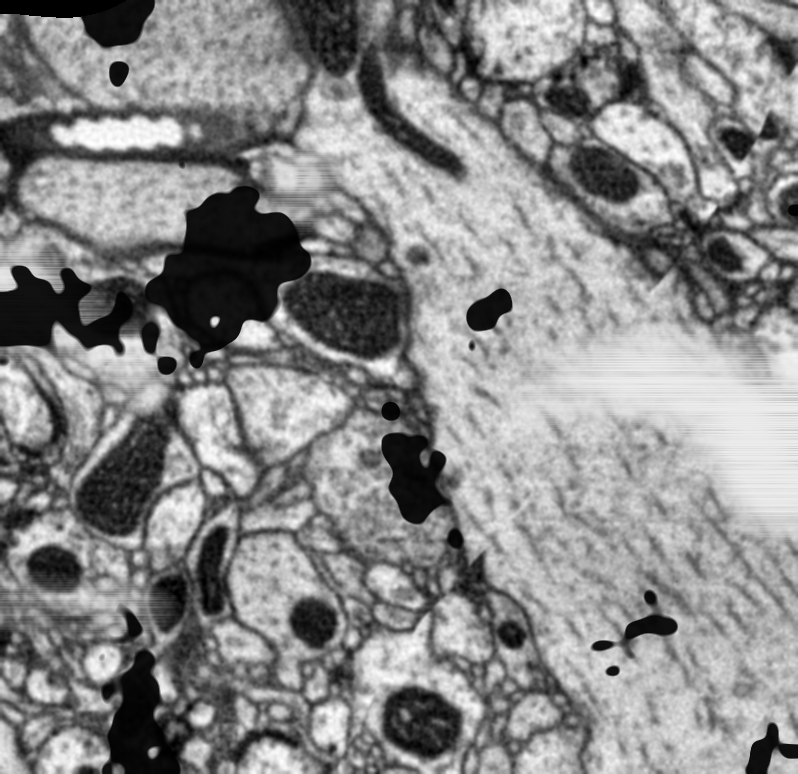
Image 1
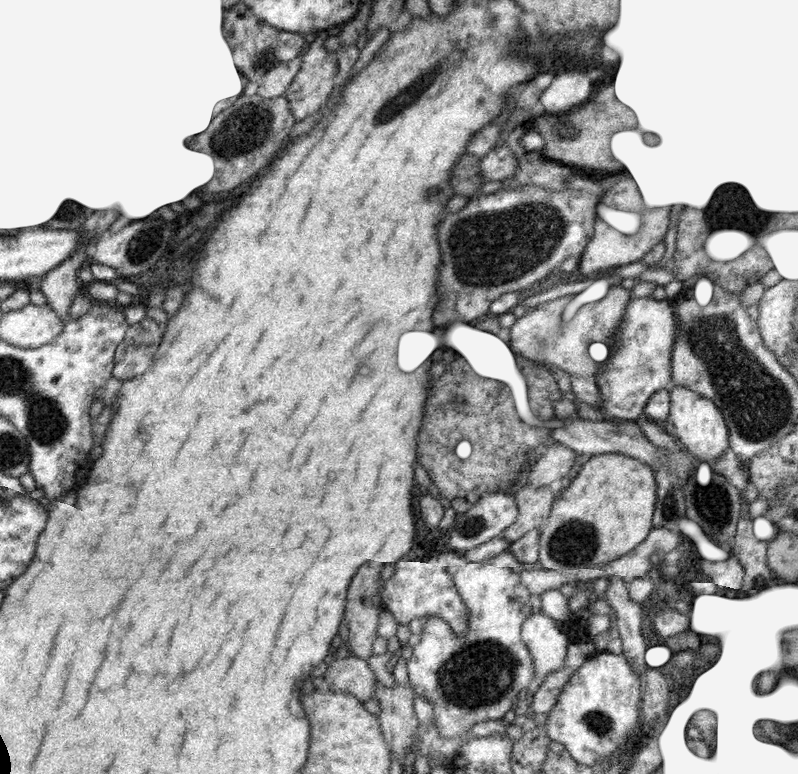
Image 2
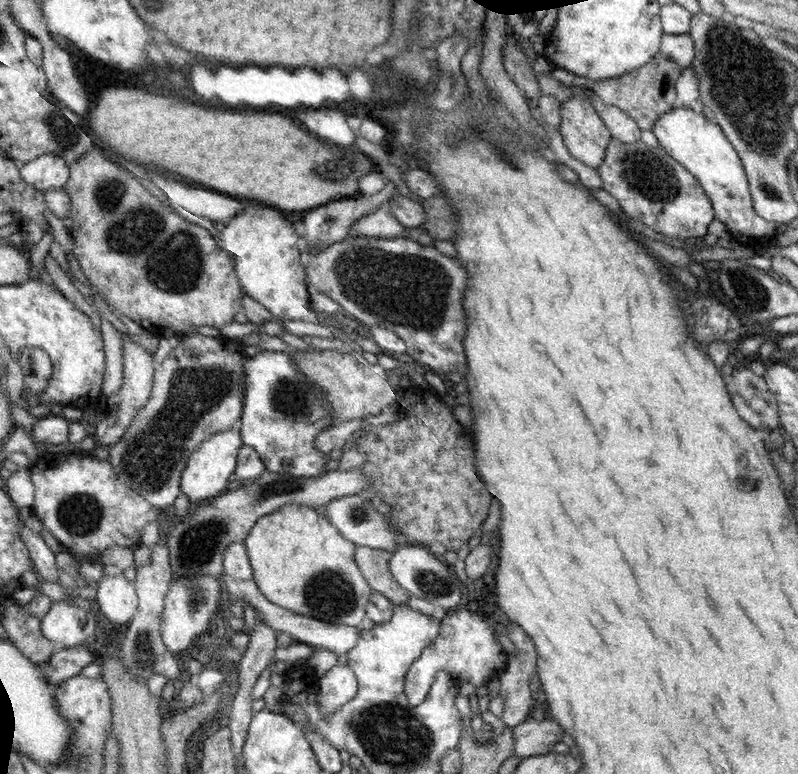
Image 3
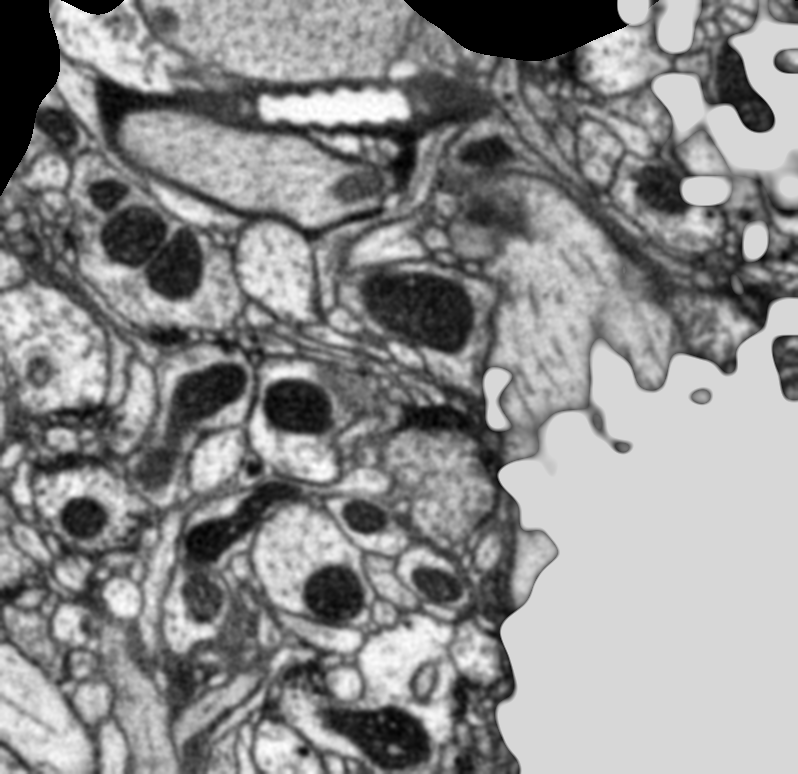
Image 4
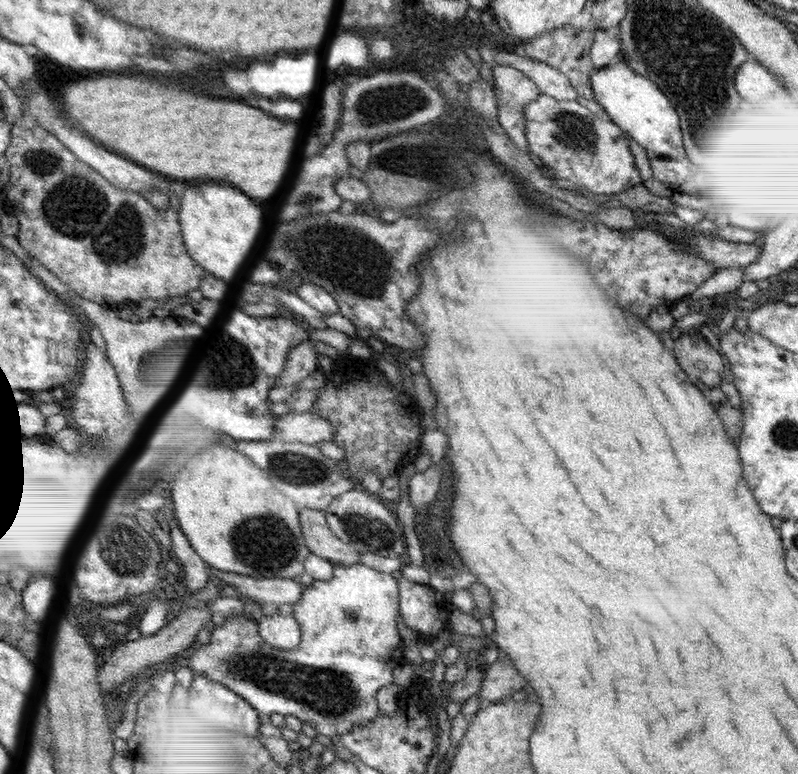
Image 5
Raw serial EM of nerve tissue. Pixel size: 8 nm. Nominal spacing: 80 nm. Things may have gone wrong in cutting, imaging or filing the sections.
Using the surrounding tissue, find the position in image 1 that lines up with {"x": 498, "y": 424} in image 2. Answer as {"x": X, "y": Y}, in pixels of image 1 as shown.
{"x": 377, "y": 491}

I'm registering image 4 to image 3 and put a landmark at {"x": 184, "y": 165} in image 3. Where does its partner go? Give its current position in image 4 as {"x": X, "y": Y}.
{"x": 198, "y": 186}

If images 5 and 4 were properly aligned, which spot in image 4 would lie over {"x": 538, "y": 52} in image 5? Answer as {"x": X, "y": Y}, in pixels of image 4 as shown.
{"x": 625, "y": 108}

